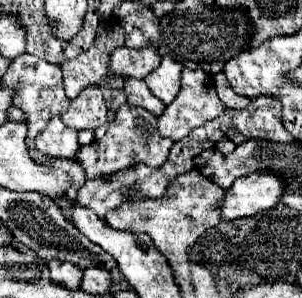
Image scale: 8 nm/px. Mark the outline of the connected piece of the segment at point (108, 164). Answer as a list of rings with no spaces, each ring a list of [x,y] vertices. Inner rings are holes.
[[[123,105],[115,113],[115,121],[111,123],[105,137],[101,141],[93,141],[91,145],[79,147],[75,161],[83,167],[87,179],[91,181],[91,179],[101,179],[103,175],[111,175],[115,171],[133,167],[137,163],[145,163],[149,167],[161,167],[169,157],[171,145],[173,145],[171,139],[161,137],[155,115],[149,115],[149,111],[145,111],[143,107]]]

